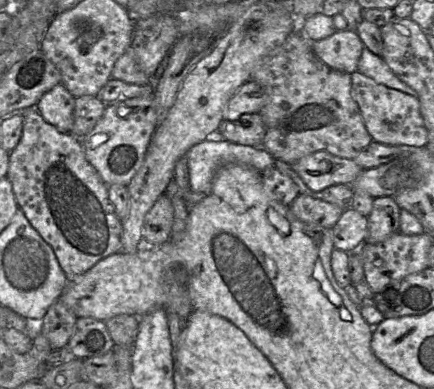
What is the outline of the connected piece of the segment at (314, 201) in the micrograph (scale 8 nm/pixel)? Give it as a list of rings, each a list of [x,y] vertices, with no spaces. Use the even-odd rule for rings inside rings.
[[[301,193],[290,205],[290,210],[300,221],[324,228],[333,228],[344,211],[335,204]]]

